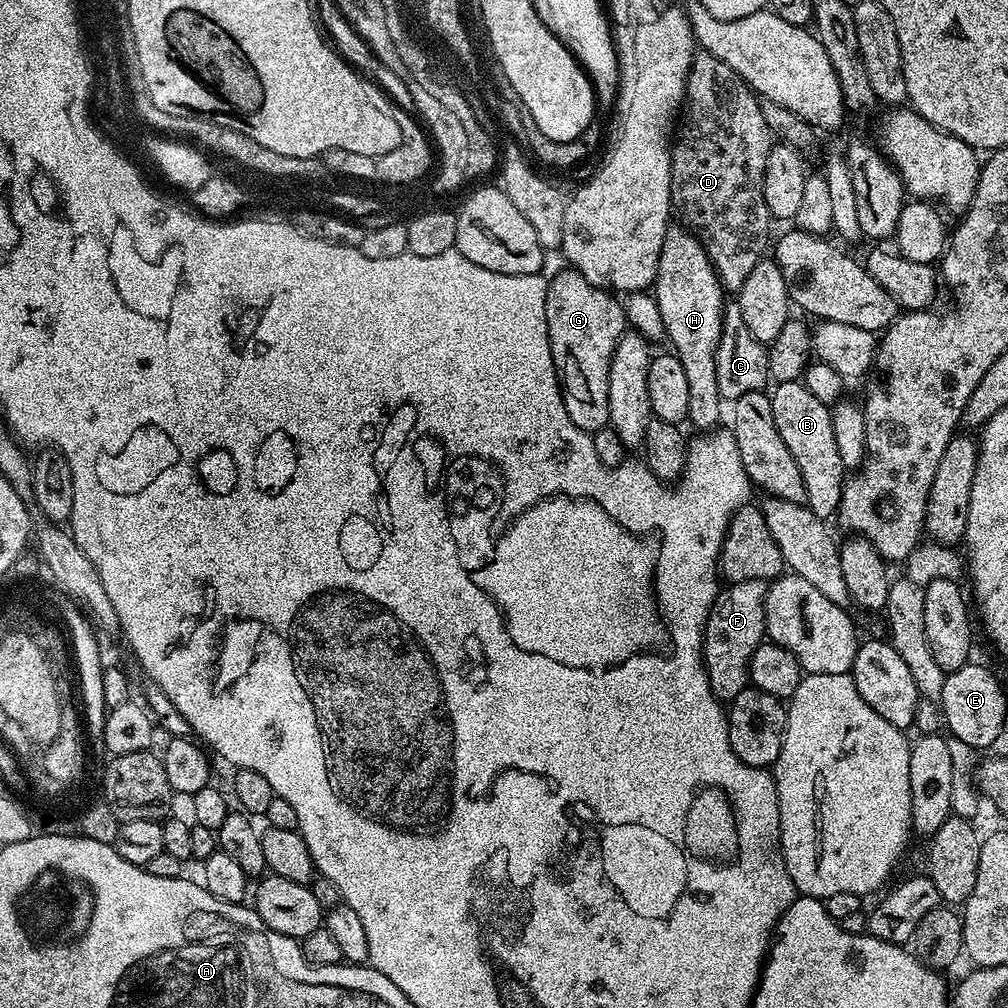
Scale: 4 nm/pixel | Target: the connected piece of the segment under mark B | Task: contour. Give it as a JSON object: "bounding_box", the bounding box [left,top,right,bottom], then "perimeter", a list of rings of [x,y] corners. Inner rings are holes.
{"bounding_box":[770,380,846,521],"perimeter":[[[800,380],[782,382],[773,389],[770,395],[774,406],[774,426],[778,426],[778,434],[782,442],[786,442],[786,450],[794,454],[798,470],[802,470],[804,504],[820,520],[827,521],[828,516],[835,517],[839,511],[846,479],[844,463],[842,458],[838,458],[838,442],[834,442],[834,426],[830,426],[832,409],[818,402],[818,398],[814,398]]]}

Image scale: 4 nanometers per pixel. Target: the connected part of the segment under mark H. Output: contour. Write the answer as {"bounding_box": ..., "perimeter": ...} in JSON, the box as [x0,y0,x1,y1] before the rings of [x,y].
{"bounding_box":[654,227,726,430],"perimeter":[[[669,227],[662,242],[654,297],[661,311],[666,340],[672,343],[671,351],[682,362],[682,370],[686,370],[686,382],[690,386],[687,423],[693,424],[696,430],[712,430],[719,425],[716,423],[720,420],[722,405],[715,354],[723,334],[726,289],[721,286],[718,274],[698,237],[687,227],[679,227]]]}

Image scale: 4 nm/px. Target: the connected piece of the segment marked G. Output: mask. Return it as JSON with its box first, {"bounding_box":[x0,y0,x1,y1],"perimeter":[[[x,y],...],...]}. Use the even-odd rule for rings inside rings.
{"bounding_box":[546,266,626,434],"perimeter":[[[568,266],[565,267],[565,269],[565,272],[560,272],[556,277],[551,277],[551,279],[548,280],[548,289],[546,290],[546,326],[548,327],[548,337],[550,338],[550,350],[552,351],[554,362],[556,363],[556,375],[560,378],[560,390],[564,393],[566,414],[570,414],[570,422],[574,422],[574,426],[578,426],[583,432],[591,434],[597,432],[600,428],[609,427],[608,379],[610,378],[610,362],[612,361],[612,355],[618,346],[621,336],[623,336],[626,331],[624,305],[609,289],[594,286],[581,272],[576,271],[575,268]]]}

